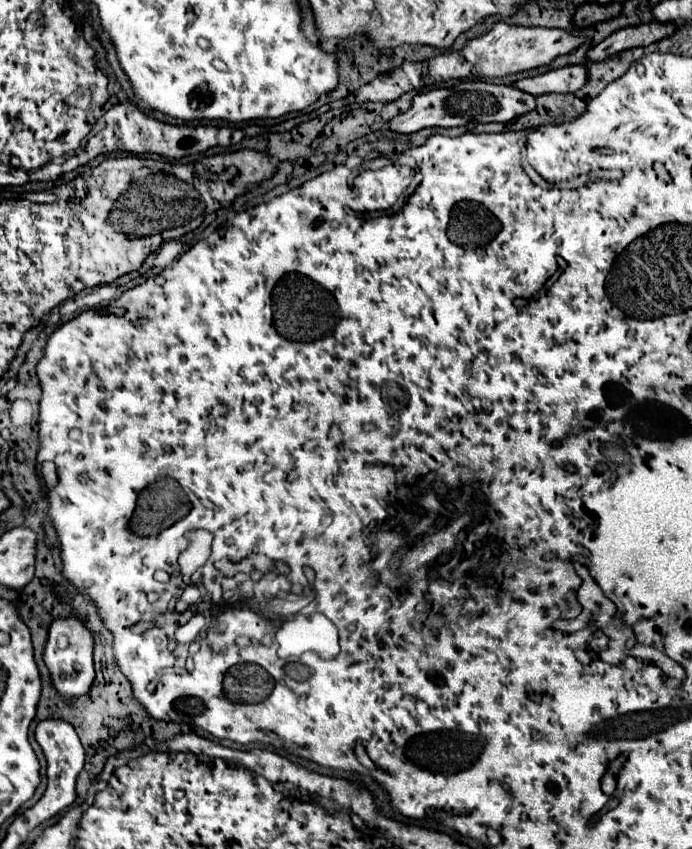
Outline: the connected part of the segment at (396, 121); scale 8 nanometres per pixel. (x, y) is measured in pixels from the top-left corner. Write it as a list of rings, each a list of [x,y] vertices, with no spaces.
[[[463,81],[451,89],[431,89],[427,93],[419,93],[413,99],[409,111],[395,115],[387,121],[387,127],[395,133],[417,133],[425,127],[459,127],[471,121],[479,123],[495,123],[495,121],[511,121],[517,115],[529,113],[535,109],[535,97],[515,89],[513,85],[495,85],[485,81]]]

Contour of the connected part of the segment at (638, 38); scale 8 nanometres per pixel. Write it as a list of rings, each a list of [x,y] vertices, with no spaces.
[[[647,23],[647,25],[637,25],[637,27],[625,27],[615,31],[613,35],[609,35],[605,41],[601,41],[599,45],[593,45],[587,51],[587,59],[589,61],[605,61],[611,55],[619,55],[625,49],[633,49],[633,47],[645,47],[651,45],[667,35],[671,35],[675,31],[675,25],[663,25],[663,23]]]

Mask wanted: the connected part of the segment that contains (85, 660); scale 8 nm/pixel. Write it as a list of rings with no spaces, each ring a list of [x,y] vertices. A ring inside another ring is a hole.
[[[55,619],[49,627],[49,639],[45,645],[43,661],[51,673],[55,691],[63,699],[73,701],[87,695],[95,679],[95,671],[93,671],[93,637],[85,627],[85,623],[81,623],[79,619]]]

